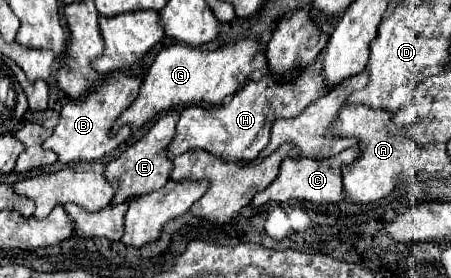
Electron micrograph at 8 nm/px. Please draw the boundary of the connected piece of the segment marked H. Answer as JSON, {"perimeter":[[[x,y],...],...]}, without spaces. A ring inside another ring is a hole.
{"perimeter":[[[315,60],[311,66],[307,66],[307,70],[303,70],[293,82],[277,84],[271,76],[263,76],[257,82],[249,82],[241,92],[233,94],[229,106],[197,106],[183,110],[177,122],[175,138],[167,146],[167,158],[173,160],[181,152],[189,150],[205,150],[225,162],[251,160],[269,144],[269,132],[275,118],[293,118],[307,104],[325,96],[327,92],[329,90],[325,90],[321,80],[321,60]]]}

